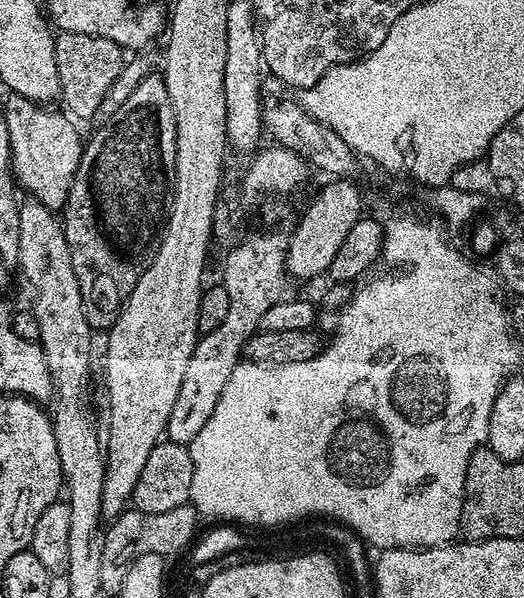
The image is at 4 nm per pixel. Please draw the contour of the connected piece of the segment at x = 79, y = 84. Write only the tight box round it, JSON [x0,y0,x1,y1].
[54,30,127,121]

